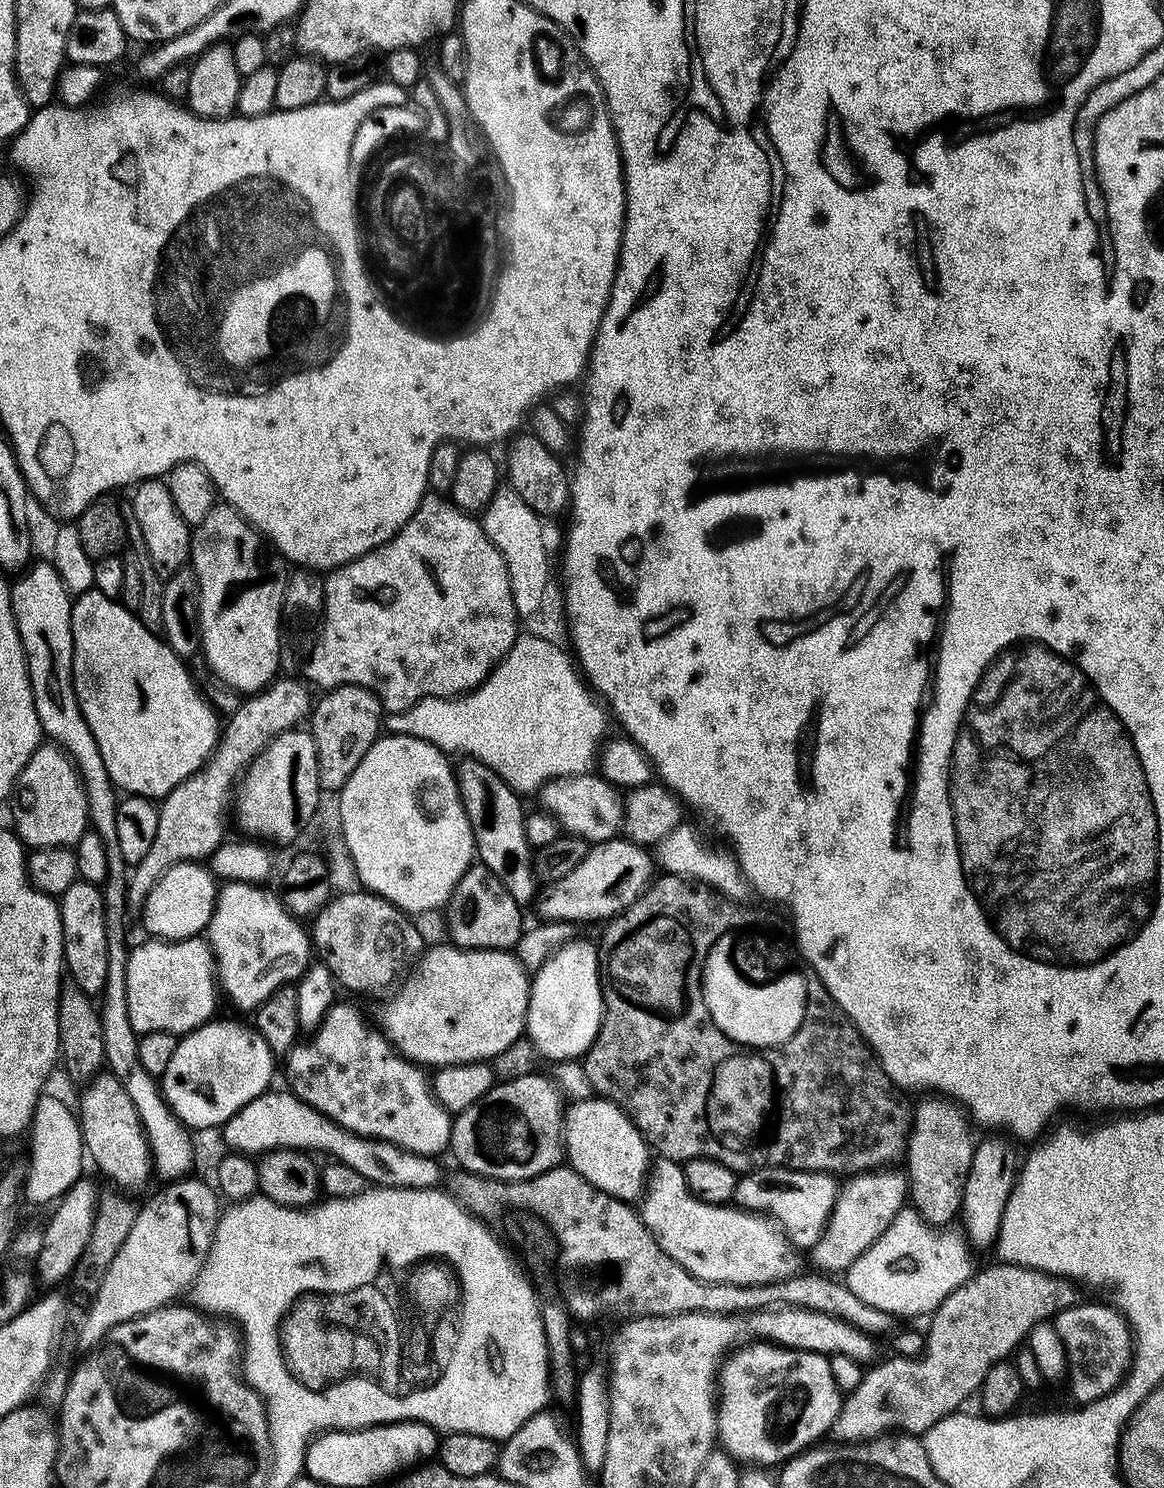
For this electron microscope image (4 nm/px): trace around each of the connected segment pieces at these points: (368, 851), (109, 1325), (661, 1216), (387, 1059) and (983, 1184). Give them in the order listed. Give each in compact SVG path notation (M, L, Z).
M381 735L366 750L358 770L340 789L339 831L357 870L358 881L367 891L388 900L406 914L443 909L452 898L462 874L473 867L476 853L474 830L467 817L457 784L454 764L438 746L413 736Z
M177 1178L165 1183L161 1192L139 1205L130 1234L115 1254L114 1262L110 1262L110 1270L106 1270L96 1295L83 1313L84 1321L78 1327L81 1349L100 1347L114 1326L179 1301L180 1295L195 1285L196 1277L208 1261L208 1251L222 1215L222 1203L212 1184L192 1179Z
M657 1159L651 1165L646 1191L638 1211L652 1237L676 1263L680 1263L691 1275L706 1283L770 1284L798 1276L801 1253L793 1247L787 1233L776 1220L759 1212L749 1212L739 1206L707 1204L693 1194L684 1177L684 1169L675 1160Z
M336 1002L319 1027L307 1037L309 1040L296 1043L288 1051L287 1087L307 1104L322 1110L322 1114L354 1134L385 1140L423 1156L439 1157L440 1152L447 1153L452 1142L453 1113L441 1104L433 1092L429 1073L424 1073L427 1071L420 1064L404 1056L373 1024L360 1013L358 1005Z
M988 1134L984 1141L981 1139L977 1143L960 1208L962 1220L964 1218L963 1231L973 1245L995 1245L1000 1235L1000 1223L1004 1217L1006 1202L1018 1179L1018 1156L1016 1160L1015 1146L1017 1147L1004 1134Z

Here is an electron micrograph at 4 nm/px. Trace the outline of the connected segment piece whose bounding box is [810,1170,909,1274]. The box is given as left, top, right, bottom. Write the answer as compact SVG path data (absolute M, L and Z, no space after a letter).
M903 1171L857 1172L847 1177L836 1196L836 1204L818 1242L810 1249L812 1260L824 1274L847 1273L848 1267L888 1229L909 1199L908 1177Z

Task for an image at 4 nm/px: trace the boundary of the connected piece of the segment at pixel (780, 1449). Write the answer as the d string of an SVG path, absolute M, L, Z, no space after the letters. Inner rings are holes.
M748 1342L737 1347L720 1365L716 1430L723 1451L733 1461L749 1460L752 1466L783 1465L806 1448L813 1447L819 1436L827 1437L838 1418L842 1393L830 1374L828 1357L802 1348L785 1348L771 1342Z

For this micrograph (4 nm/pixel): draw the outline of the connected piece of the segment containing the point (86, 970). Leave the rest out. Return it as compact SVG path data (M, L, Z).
M77 879L59 898L60 917L64 931L64 962L75 985L88 997L101 995L108 981L108 943L104 893L88 880Z

